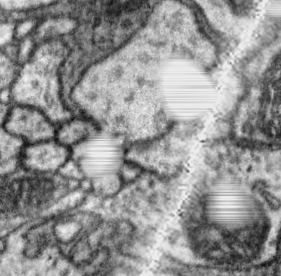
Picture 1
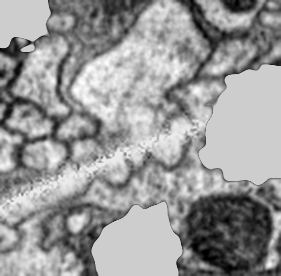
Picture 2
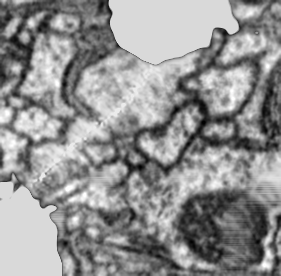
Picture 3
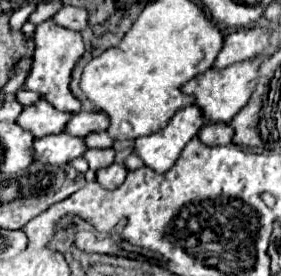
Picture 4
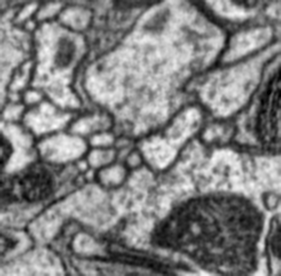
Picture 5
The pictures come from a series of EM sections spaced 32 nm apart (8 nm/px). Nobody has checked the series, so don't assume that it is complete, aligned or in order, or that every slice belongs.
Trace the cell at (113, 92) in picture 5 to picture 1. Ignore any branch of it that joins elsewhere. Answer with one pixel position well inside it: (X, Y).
(128, 94)

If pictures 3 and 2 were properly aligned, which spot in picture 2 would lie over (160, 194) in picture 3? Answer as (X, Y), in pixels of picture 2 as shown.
(163, 196)

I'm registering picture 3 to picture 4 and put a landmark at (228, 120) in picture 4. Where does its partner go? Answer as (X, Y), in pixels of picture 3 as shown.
(232, 115)

